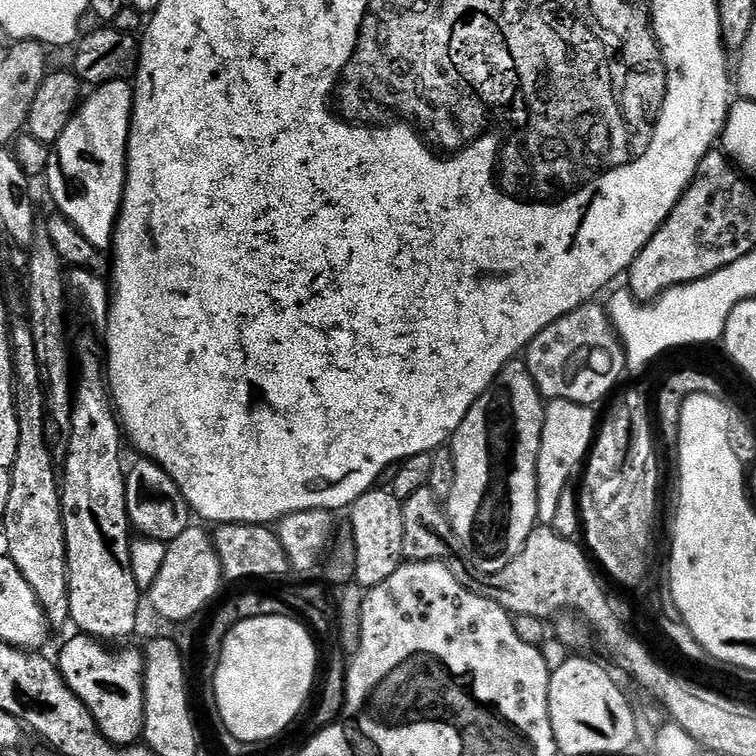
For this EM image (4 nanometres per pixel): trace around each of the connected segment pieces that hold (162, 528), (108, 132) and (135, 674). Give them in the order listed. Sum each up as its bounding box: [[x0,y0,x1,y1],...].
[[124,458,191,544],[48,80,132,248],[58,634,144,744]]

